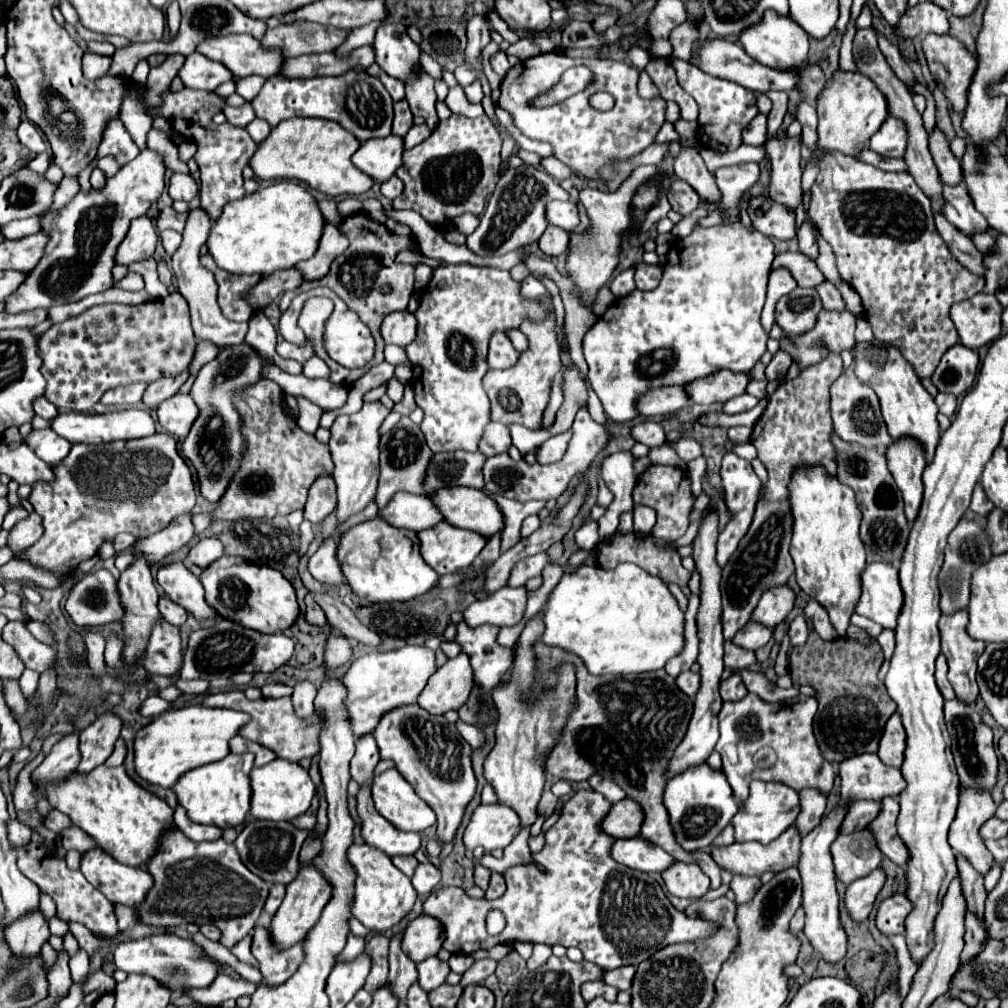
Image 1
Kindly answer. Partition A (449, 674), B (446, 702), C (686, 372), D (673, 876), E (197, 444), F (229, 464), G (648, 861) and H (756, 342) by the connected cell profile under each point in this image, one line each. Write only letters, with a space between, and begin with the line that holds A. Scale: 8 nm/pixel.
A B
C H
D
E F
G

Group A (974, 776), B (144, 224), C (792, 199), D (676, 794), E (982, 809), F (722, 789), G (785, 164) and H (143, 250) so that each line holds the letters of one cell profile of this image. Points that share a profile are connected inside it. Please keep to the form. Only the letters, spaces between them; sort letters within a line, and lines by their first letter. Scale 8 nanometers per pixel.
A
B H
C G
D F
E

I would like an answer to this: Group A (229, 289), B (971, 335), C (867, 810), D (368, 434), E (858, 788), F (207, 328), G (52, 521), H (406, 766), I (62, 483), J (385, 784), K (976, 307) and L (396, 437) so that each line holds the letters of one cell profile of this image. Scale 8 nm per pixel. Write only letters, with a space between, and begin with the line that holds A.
A
B K
C
D
E
F
G I
H
J
L

